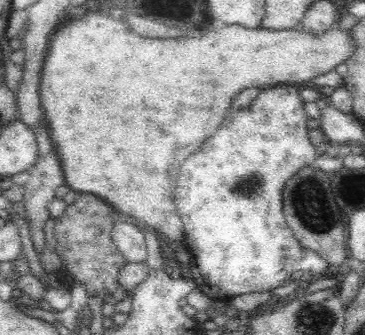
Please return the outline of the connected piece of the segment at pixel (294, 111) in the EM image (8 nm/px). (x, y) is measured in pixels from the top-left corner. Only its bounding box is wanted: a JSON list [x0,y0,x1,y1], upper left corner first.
[175,85,330,302]

